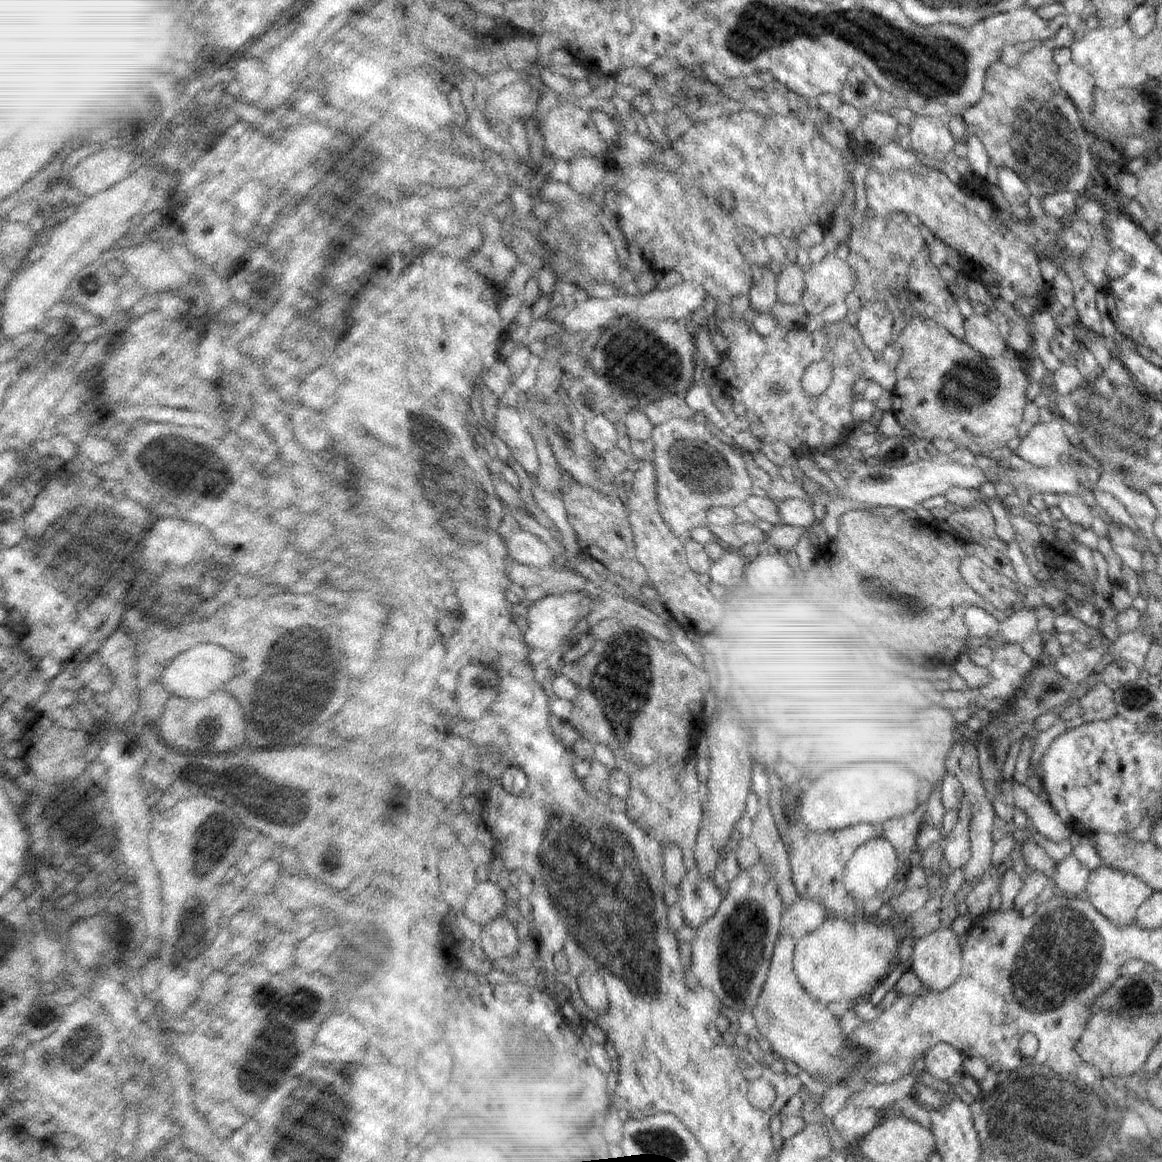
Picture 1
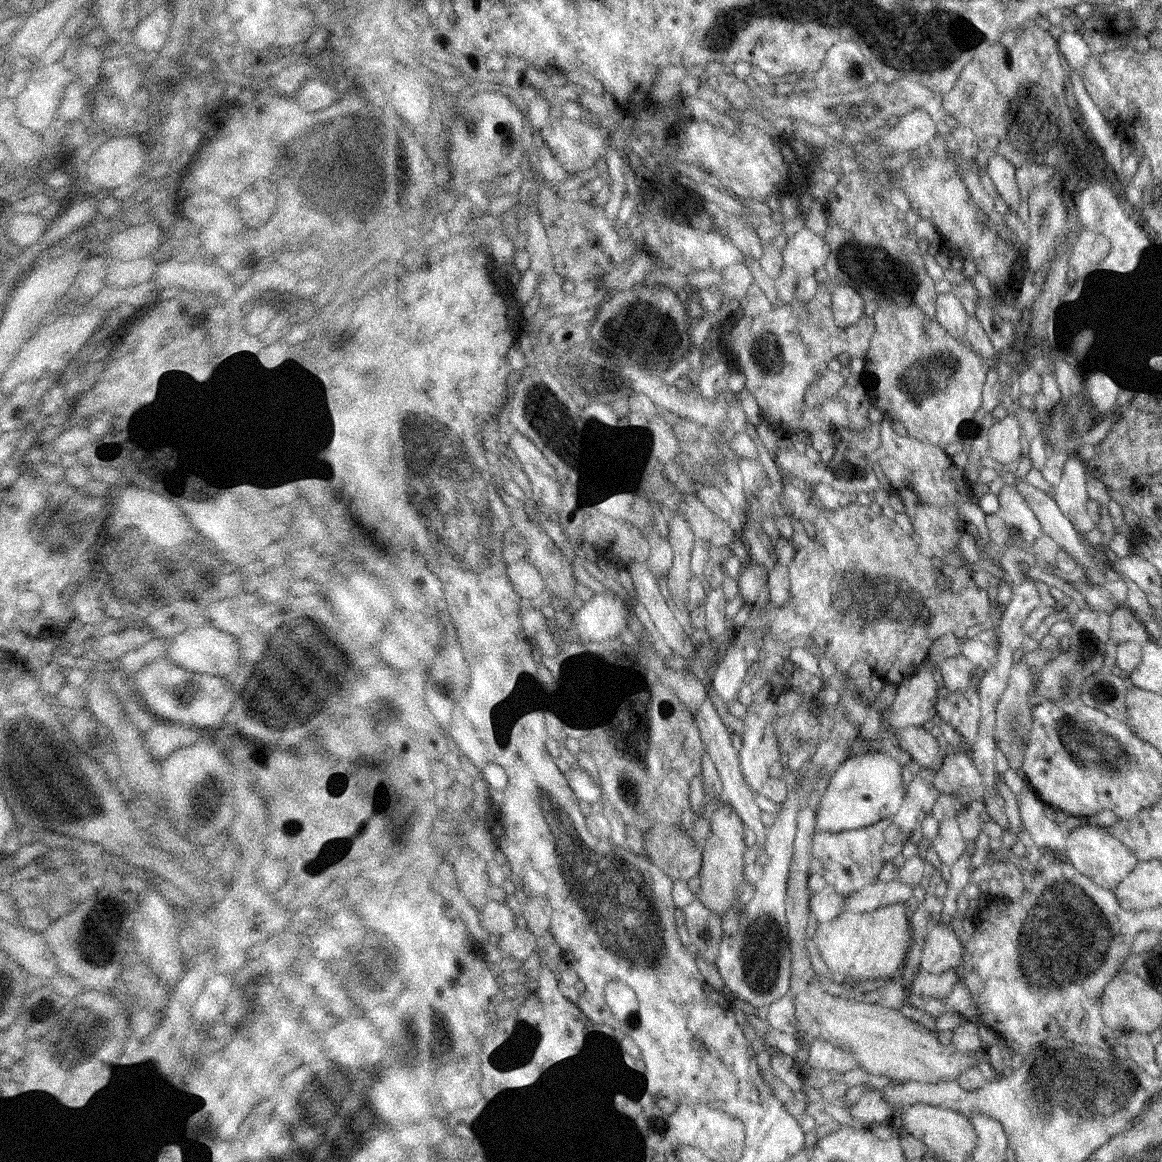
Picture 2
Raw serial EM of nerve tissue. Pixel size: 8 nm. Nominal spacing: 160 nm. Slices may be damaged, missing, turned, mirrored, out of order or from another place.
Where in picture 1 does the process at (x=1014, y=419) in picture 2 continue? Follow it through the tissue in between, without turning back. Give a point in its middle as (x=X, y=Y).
(x=1042, y=448)

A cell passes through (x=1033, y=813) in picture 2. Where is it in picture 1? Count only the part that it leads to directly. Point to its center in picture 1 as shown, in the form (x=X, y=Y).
(x=1072, y=879)

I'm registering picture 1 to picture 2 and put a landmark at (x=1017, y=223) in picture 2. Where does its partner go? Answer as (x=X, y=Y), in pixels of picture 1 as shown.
(x=1044, y=243)

